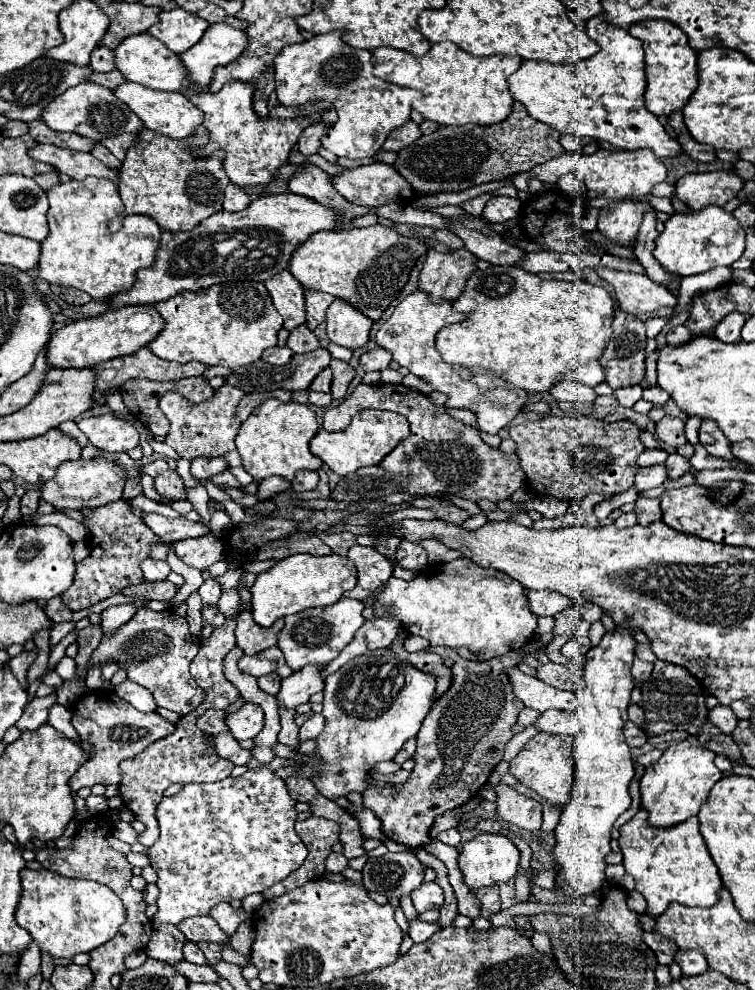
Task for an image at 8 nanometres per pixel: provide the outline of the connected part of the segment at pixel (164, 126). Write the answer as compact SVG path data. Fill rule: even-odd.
M125 81L113 91L141 121L147 129L153 129L157 133L163 133L173 139L183 139L189 137L197 125L201 125L203 113L183 95L183 93L165 93L165 91L155 91L137 83Z

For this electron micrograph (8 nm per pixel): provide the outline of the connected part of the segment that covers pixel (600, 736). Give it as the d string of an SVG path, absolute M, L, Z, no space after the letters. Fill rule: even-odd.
M617 627L615 633L605 633L601 643L587 653L587 665L585 665L585 689L577 695L579 703L583 707L583 727L581 735L575 739L573 747L573 761L575 761L575 783L571 791L571 801L561 813L561 821L555 827L557 845L553 849L555 865L559 867L557 881L565 883L561 893L565 895L579 895L579 893L595 893L605 883L605 855L611 853L609 841L611 841L611 829L613 823L621 813L625 813L631 805L629 797L629 783L633 779L633 761L629 745L625 743L623 725L627 721L627 707L631 703L631 689L635 685L631 677L631 665L635 659L635 639L631 637L631 629Z

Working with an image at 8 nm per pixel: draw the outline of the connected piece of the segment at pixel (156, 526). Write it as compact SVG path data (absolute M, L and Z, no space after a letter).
M141 513L143 523L153 529L165 543L175 543L181 539L189 539L189 537L201 537L207 535L209 529L201 523L193 523L185 517L177 517L177 519L169 519L157 513Z

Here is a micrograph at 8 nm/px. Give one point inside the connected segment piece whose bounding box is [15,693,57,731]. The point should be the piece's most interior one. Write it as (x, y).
(35, 714)

